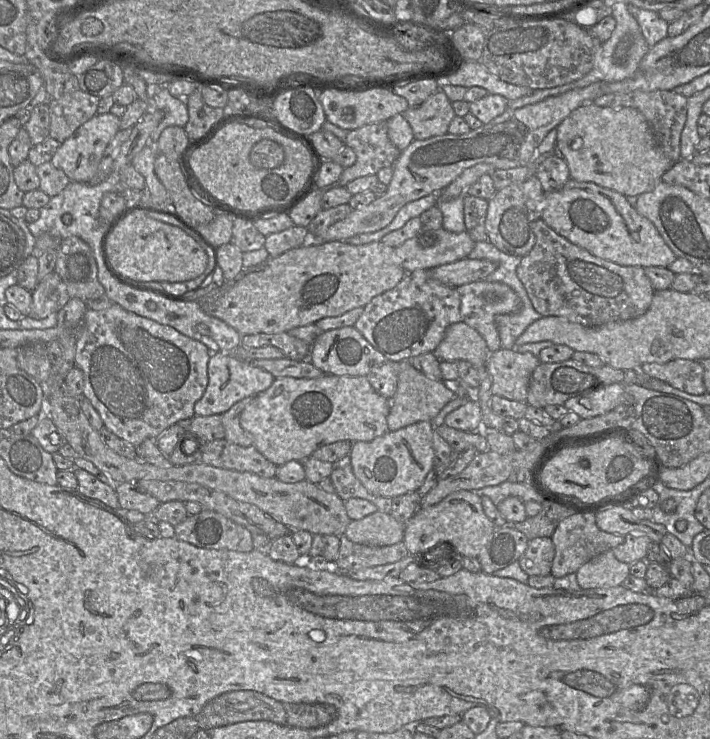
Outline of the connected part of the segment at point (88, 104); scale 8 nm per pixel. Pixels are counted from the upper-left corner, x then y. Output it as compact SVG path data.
M80 89L49 100L49 137L62 143L97 114L100 98Z

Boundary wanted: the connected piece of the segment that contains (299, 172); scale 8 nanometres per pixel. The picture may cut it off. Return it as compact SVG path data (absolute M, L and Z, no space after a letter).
M232 122L224 126L208 143L197 148L189 164L199 185L210 195L242 211L261 211L290 202L304 189L312 166L306 146L267 126L254 126L245 122Z

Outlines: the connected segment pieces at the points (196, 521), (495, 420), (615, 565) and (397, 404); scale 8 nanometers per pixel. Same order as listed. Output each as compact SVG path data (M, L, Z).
M207 509L189 515L175 526L175 537L206 549L238 552L251 552L255 549L253 535L248 529L218 512Z
M460 321L451 324L446 329L445 335L434 353L440 361L458 362L466 360L478 370L481 382L474 391L474 397L481 408L482 430L484 434L485 431L502 431L503 418L496 414L491 407L492 379L488 371L488 358L492 352L489 351L485 339L474 328Z
M612 550L594 557L576 572L582 589L609 588L622 585L630 575L630 565L619 561Z
M410 360L394 362L399 364L399 371L396 393L391 399L391 408L387 417L389 431L396 431L421 421L433 422L444 406L456 396L453 384L430 379L414 368Z

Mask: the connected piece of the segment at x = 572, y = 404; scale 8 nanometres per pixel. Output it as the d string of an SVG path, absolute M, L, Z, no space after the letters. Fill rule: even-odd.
M623 383L610 384L587 395L568 399L564 406L569 412L579 415L581 419L603 415L616 407L624 388Z

